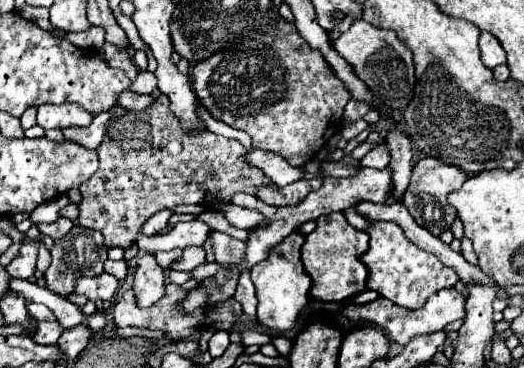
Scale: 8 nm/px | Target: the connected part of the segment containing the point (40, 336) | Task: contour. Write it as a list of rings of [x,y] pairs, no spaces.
[[[39,322],[33,332],[33,340],[43,346],[55,346],[63,332],[65,328],[61,328],[59,322]]]

